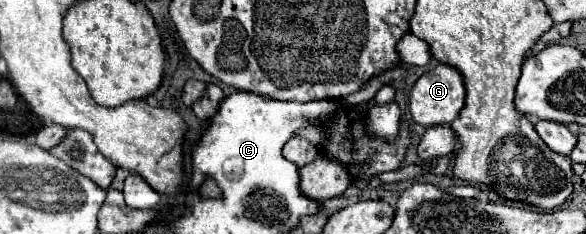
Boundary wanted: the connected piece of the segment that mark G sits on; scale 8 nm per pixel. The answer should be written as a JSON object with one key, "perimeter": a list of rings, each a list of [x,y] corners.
{"perimeter":[[[438,64],[432,70],[428,70],[426,74],[422,74],[412,88],[412,94],[410,94],[412,120],[424,128],[450,124],[458,116],[458,112],[464,108],[464,96],[466,96],[466,90],[464,90],[460,72],[452,66]]]}

